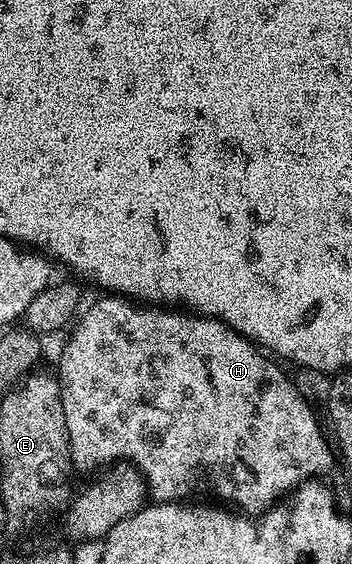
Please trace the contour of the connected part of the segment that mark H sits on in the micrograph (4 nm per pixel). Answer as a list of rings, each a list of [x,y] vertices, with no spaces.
[[[102,295],[99,301],[88,305],[73,322],[69,330],[70,338],[67,339],[66,346],[58,357],[58,369],[56,368],[58,386],[62,388],[64,423],[70,440],[70,460],[75,470],[94,468],[97,470],[107,463],[129,463],[142,474],[149,496],[155,502],[182,503],[193,498],[190,497],[193,493],[211,489],[219,497],[217,498],[219,502],[237,507],[243,514],[258,515],[269,510],[277,497],[284,496],[286,492],[287,496],[304,481],[321,478],[323,476],[321,473],[326,473],[333,467],[336,453],[328,437],[326,442],[326,437],[322,434],[322,425],[318,422],[313,407],[286,378],[281,369],[283,366],[267,356],[249,337],[242,337],[236,330],[228,328],[224,322],[217,321],[215,317],[203,317],[193,311],[175,311],[170,307],[151,307],[146,303],[135,303],[121,295]]]

